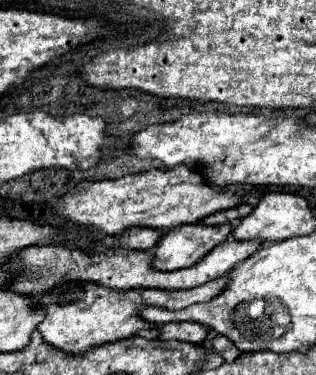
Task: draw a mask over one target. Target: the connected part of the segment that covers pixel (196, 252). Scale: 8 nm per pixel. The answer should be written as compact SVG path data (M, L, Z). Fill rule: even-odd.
M182 224L168 230L156 246L154 266L158 270L180 270L202 260L214 246L222 244L232 234L232 224L204 226Z

